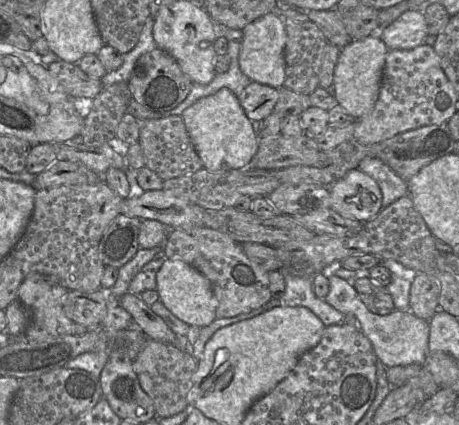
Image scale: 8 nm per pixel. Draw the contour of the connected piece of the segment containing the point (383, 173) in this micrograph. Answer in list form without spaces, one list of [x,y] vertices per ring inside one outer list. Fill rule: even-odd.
[[[365,157],[359,163],[358,169],[374,179],[378,184],[382,192],[381,210],[398,199],[409,196],[407,182],[382,160],[375,157]]]

